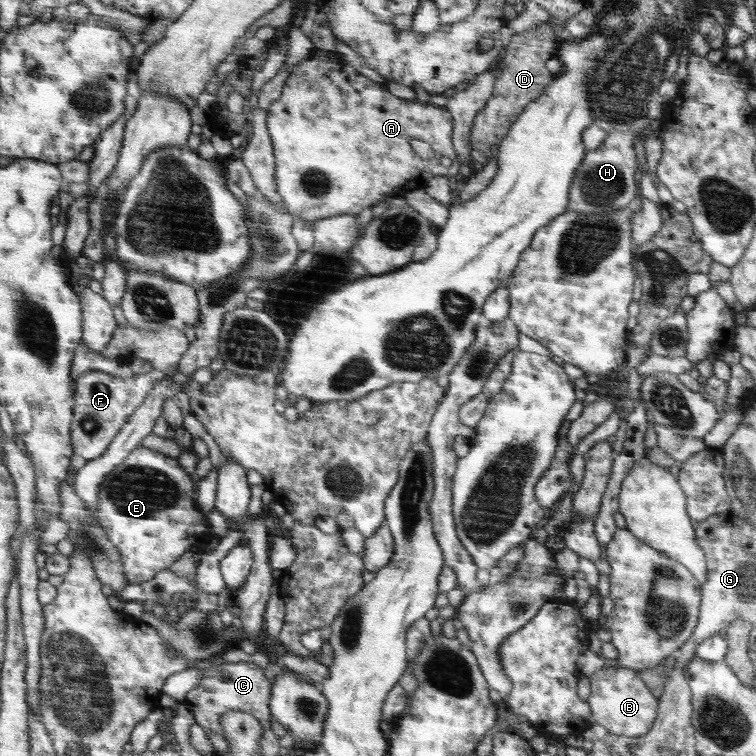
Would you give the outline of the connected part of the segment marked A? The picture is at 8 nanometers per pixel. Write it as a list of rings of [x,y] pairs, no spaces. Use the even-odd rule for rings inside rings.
[[[316,51],[298,63],[286,78],[281,95],[268,107],[266,122],[274,150],[276,190],[288,213],[312,224],[338,214],[357,215],[388,196],[404,196],[404,192],[424,188],[431,178],[454,176],[460,172],[453,146],[454,126],[448,109],[392,95],[387,85],[366,78],[336,52]],[[414,138],[428,142],[434,156],[428,160],[417,156],[410,146],[410,140]]]

